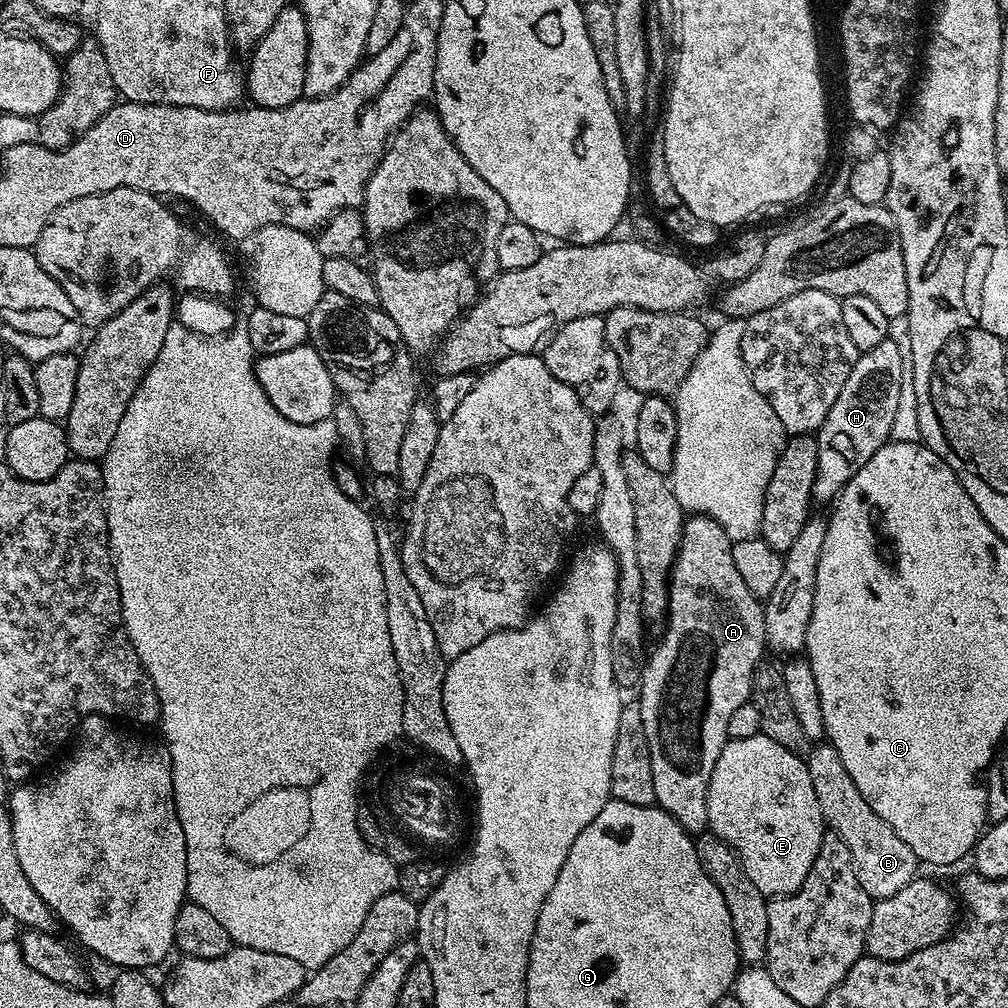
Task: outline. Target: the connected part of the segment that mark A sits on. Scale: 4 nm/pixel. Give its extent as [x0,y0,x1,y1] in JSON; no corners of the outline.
[638,515,765,834]

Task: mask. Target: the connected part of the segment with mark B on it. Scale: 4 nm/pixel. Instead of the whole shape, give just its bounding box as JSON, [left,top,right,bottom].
[806,742,918,901]

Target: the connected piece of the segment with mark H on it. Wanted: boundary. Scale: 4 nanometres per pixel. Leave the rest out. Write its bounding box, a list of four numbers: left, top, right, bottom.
[815,338,906,473]

